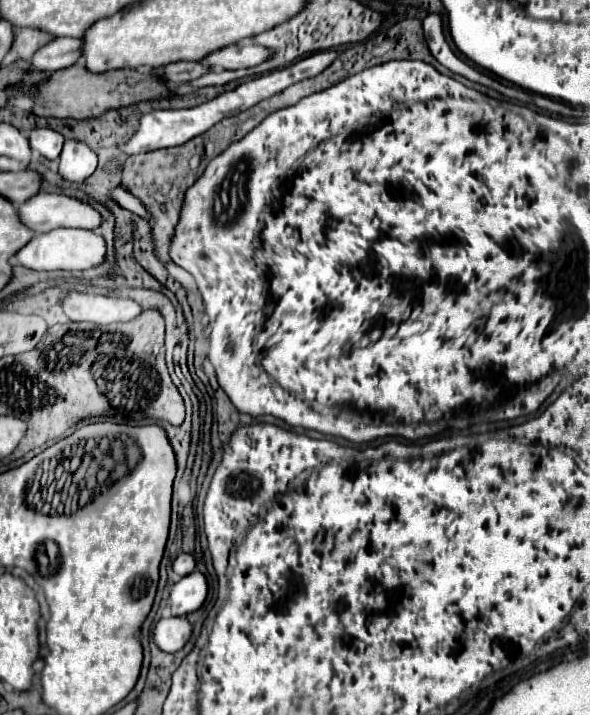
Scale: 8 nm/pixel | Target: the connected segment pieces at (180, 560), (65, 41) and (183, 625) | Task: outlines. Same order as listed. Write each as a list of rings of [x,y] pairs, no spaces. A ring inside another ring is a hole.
[[[180,554],[176,560],[174,560],[174,572],[180,574],[180,576],[188,576],[190,572],[194,572],[196,568],[196,560],[192,554]]]
[[[56,38],[56,42],[46,44],[34,54],[32,66],[50,74],[62,68],[70,68],[82,58],[82,44],[84,42],[80,38]]]
[[[184,616],[162,618],[154,628],[154,642],[164,652],[178,652],[192,636],[192,624]]]

